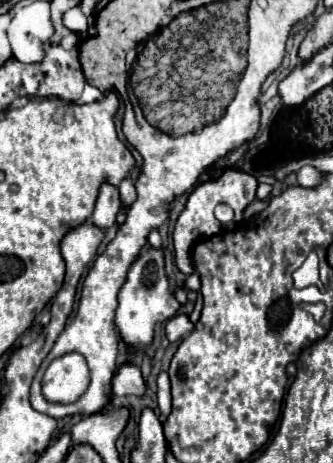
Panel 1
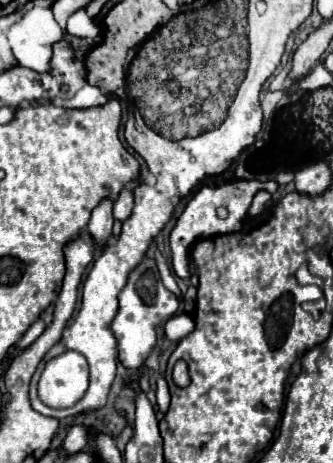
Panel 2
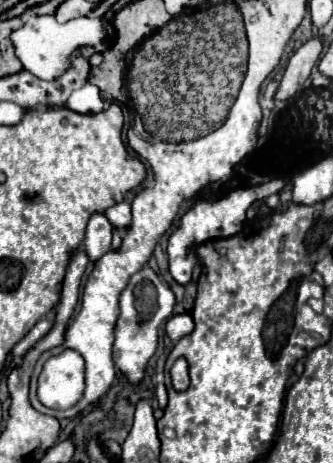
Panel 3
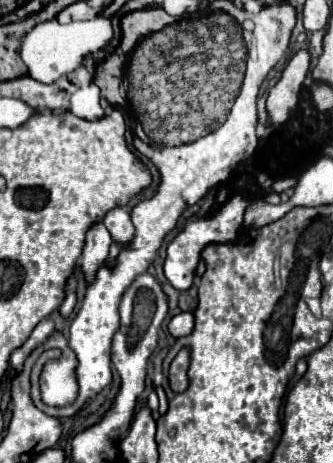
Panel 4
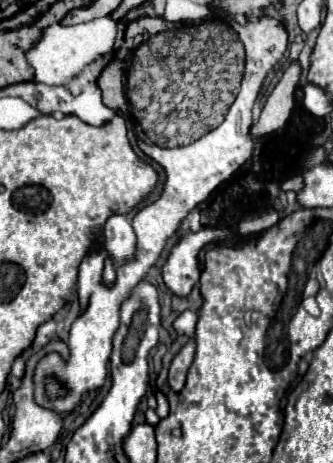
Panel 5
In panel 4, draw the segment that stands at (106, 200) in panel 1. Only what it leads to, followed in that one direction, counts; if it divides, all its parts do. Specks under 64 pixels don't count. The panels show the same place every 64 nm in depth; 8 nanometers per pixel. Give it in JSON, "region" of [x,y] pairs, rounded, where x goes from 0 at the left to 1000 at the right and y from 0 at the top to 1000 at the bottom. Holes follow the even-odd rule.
{"region":[[[282,484],[270,492],[270,501],[258,505],[258,531],[240,557],[240,587],[258,605],[258,613],[270,613],[288,600],[294,579],[312,575],[312,562],[324,553],[324,536],[330,536],[330,510],[324,497],[312,492],[312,484]]]}

